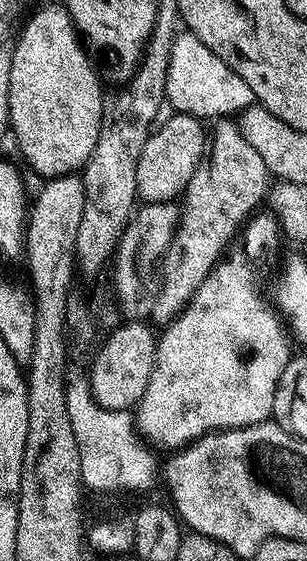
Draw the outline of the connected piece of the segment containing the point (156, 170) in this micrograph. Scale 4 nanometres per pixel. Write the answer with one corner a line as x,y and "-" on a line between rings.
172,112
170,116
147,138
145,147
141,147
141,159
137,159
137,197
143,203
175,201
186,190
189,179
193,179
209,144
204,122
200,118
177,112

